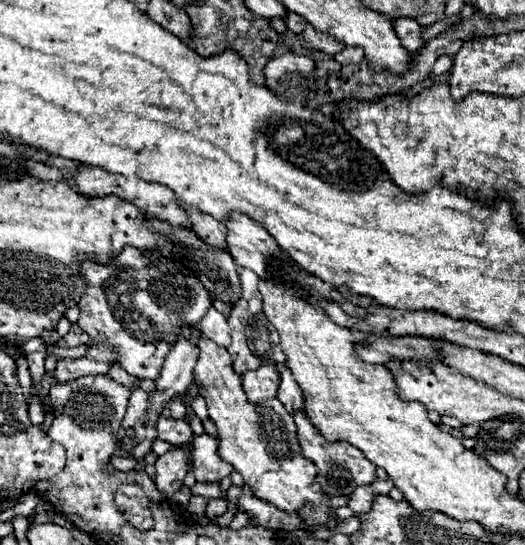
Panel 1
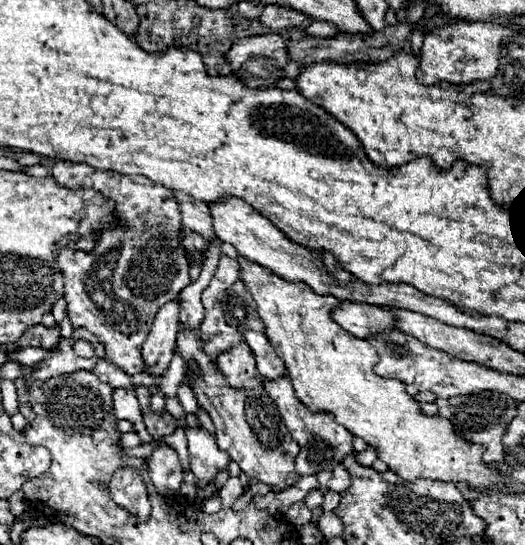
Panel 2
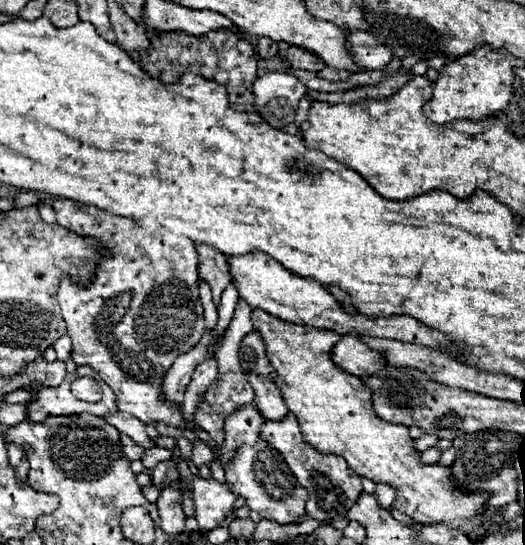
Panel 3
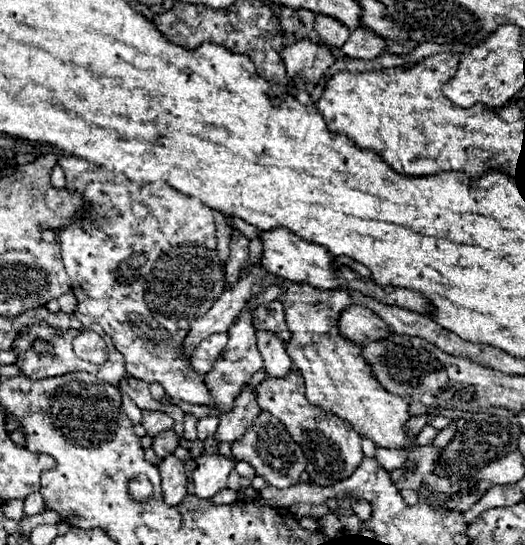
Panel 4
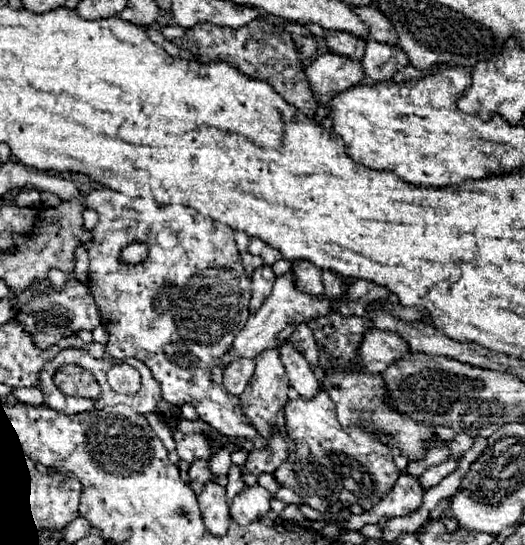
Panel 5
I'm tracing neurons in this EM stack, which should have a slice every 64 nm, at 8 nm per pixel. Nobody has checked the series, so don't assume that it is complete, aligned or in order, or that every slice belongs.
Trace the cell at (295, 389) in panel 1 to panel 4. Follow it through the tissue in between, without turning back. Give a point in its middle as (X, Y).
(277, 363)

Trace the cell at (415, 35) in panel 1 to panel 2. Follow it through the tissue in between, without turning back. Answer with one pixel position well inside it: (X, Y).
(373, 8)

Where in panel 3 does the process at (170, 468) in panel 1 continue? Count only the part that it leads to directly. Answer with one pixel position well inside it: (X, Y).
(172, 517)

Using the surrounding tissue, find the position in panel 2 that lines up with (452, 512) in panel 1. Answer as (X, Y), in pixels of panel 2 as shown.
(432, 481)

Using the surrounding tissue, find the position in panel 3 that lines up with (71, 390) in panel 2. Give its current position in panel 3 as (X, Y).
(77, 432)

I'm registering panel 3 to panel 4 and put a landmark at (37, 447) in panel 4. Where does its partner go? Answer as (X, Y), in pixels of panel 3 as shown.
(36, 484)

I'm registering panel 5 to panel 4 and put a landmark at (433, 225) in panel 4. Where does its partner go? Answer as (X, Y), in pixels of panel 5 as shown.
(457, 240)

